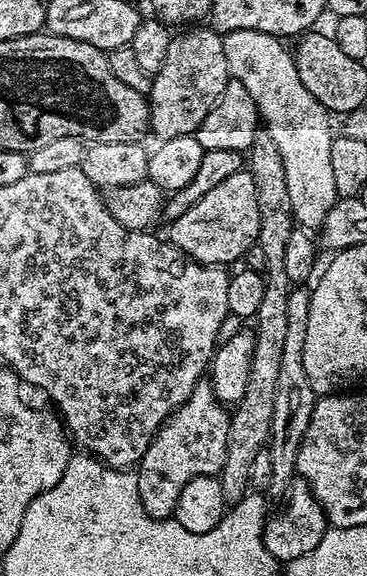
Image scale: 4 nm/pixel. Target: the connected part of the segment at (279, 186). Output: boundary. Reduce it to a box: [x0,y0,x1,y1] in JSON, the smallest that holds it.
[219,130,296,506]

